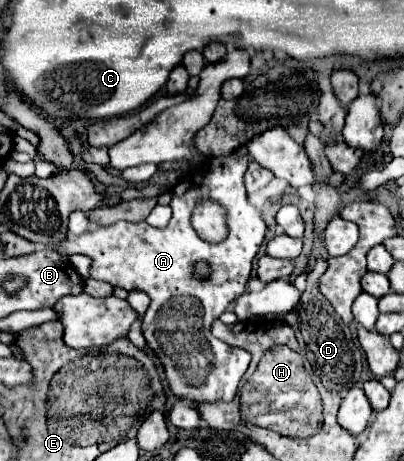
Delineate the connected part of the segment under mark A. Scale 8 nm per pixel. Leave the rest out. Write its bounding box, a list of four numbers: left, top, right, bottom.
[57,150,261,404]

